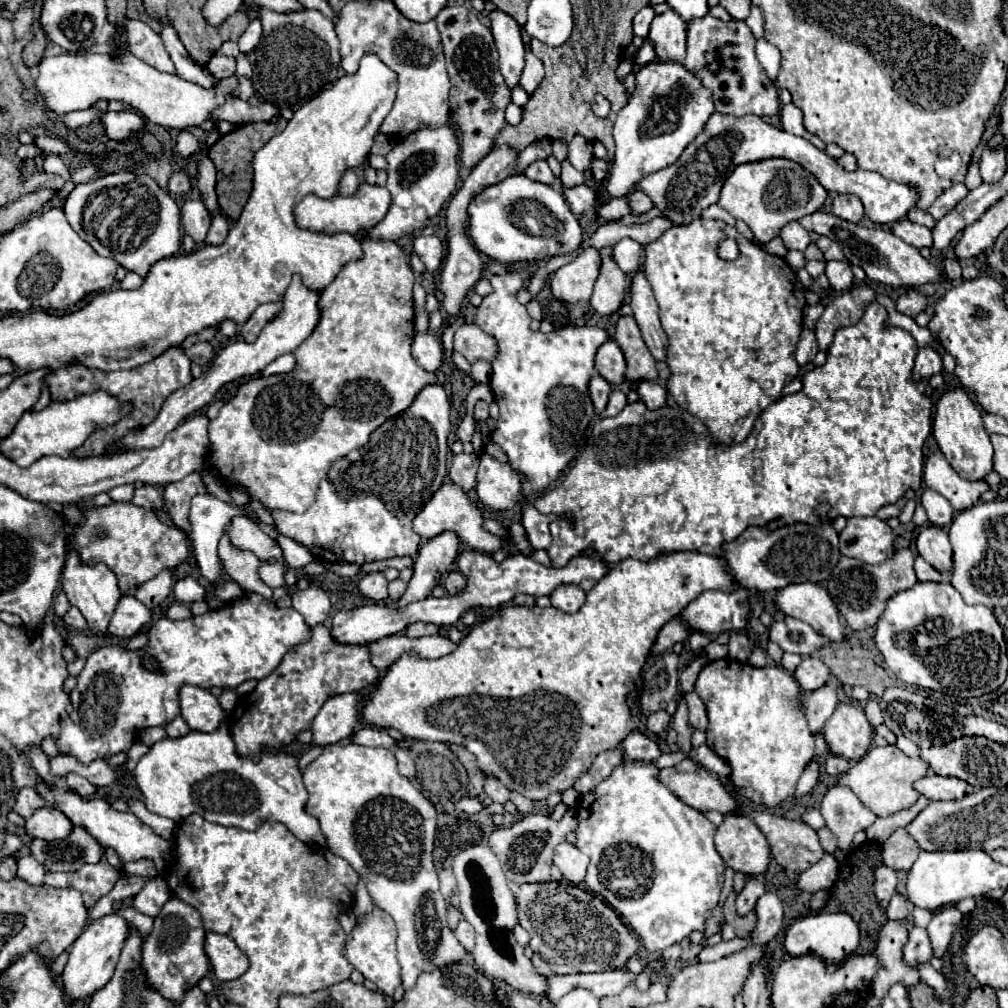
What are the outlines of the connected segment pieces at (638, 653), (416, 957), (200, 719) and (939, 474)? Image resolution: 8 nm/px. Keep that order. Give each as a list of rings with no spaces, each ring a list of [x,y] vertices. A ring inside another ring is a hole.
[[[684,551],[684,553],[670,553],[670,555],[660,555],[652,561],[638,561],[638,559],[624,559],[618,565],[614,565],[586,595],[586,603],[580,607],[580,611],[576,613],[564,613],[560,609],[554,607],[518,607],[518,605],[508,605],[504,609],[500,609],[498,613],[492,615],[492,619],[470,627],[470,633],[464,637],[464,641],[458,645],[458,649],[446,657],[440,659],[422,659],[418,655],[404,655],[400,661],[396,661],[386,673],[384,677],[376,683],[376,689],[372,691],[370,699],[364,705],[362,711],[362,719],[368,725],[376,725],[376,727],[384,727],[384,729],[398,729],[400,733],[404,733],[410,739],[426,739],[426,741],[446,741],[446,743],[456,743],[464,749],[468,749],[476,761],[478,767],[488,773],[498,777],[508,789],[514,789],[518,793],[522,793],[524,797],[532,799],[532,801],[540,801],[546,799],[550,793],[554,791],[564,791],[568,787],[572,787],[592,765],[592,761],[596,759],[598,753],[608,751],[608,749],[616,749],[624,737],[628,733],[632,733],[638,727],[638,719],[630,713],[628,705],[626,705],[626,693],[632,687],[632,681],[640,675],[640,669],[646,661],[646,657],[650,655],[652,643],[656,639],[656,633],[660,631],[660,627],[664,623],[668,623],[670,619],[674,619],[690,601],[694,601],[702,591],[706,589],[720,589],[720,591],[728,591],[732,593],[738,587],[738,583],[734,581],[734,577],[730,575],[726,561],[722,557],[712,557],[712,555],[704,555],[704,553],[696,553],[696,551]]]
[[[350,743],[346,747],[342,745],[328,745],[324,747],[322,755],[312,761],[306,771],[304,771],[304,785],[306,785],[306,791],[308,791],[308,803],[306,803],[306,811],[318,819],[320,823],[320,829],[326,837],[326,849],[336,853],[338,857],[346,859],[354,869],[356,873],[366,881],[366,887],[368,887],[368,893],[370,897],[374,899],[374,903],[384,909],[388,915],[392,915],[392,919],[396,921],[396,927],[398,927],[398,961],[400,961],[400,967],[402,967],[402,987],[408,991],[412,989],[412,985],[416,985],[416,979],[420,977],[420,973],[434,973],[436,969],[444,967],[444,965],[454,965],[454,963],[460,963],[466,959],[468,951],[460,945],[460,941],[454,937],[452,929],[448,927],[448,921],[446,921],[446,905],[444,905],[444,899],[440,895],[440,889],[438,889],[438,873],[434,869],[434,863],[432,863],[432,847],[434,847],[434,833],[437,832],[437,810],[426,797],[422,797],[422,793],[406,779],[398,773],[396,769],[396,759],[394,759],[394,753],[384,749],[384,747],[362,747],[362,745],[356,745],[356,743]]]
[[[182,685],[180,689],[180,711],[190,729],[214,731],[226,717],[220,709],[218,699],[208,691],[194,685]]]
[[[938,451],[924,465],[924,483],[944,495],[956,511],[964,511],[980,501],[980,495],[988,491],[988,483],[970,483],[960,479],[958,473],[948,467],[946,457]]]

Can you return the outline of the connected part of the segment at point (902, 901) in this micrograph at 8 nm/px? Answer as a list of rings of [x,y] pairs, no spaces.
[[[896,893],[886,909],[886,917],[890,921],[906,921],[910,917],[910,903],[902,893]]]

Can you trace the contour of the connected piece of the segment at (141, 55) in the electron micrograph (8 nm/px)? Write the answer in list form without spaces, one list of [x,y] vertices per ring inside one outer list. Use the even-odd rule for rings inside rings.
[[[126,21],[122,39],[126,47],[130,49],[130,53],[134,53],[144,63],[152,65],[156,71],[176,73],[172,59],[168,57],[168,51],[164,49],[164,43],[144,21]]]

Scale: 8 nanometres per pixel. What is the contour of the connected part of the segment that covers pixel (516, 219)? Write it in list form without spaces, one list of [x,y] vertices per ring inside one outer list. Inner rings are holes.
[[[510,175],[496,185],[484,187],[470,201],[468,219],[468,237],[474,247],[504,265],[566,255],[582,243],[582,229],[562,193],[526,175]],[[520,219],[530,219],[528,229],[522,227]]]

